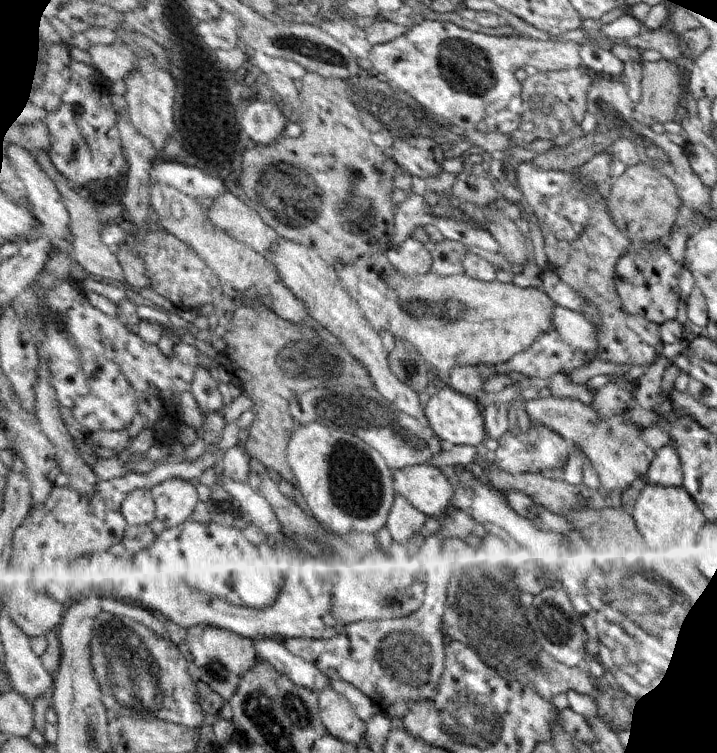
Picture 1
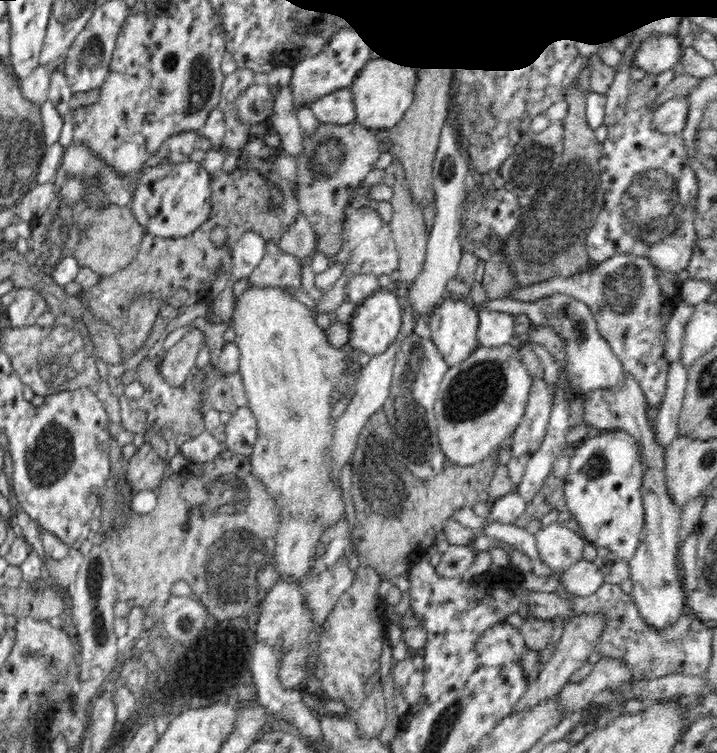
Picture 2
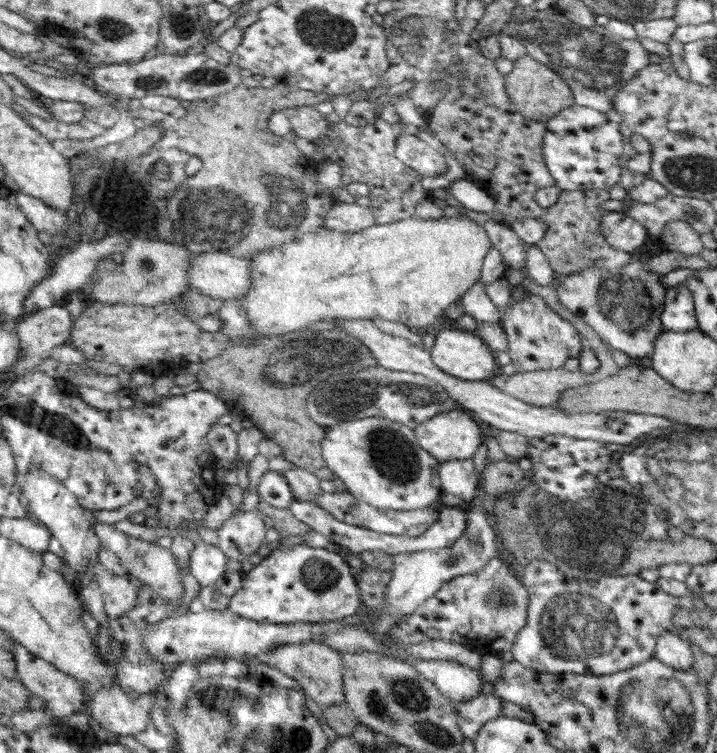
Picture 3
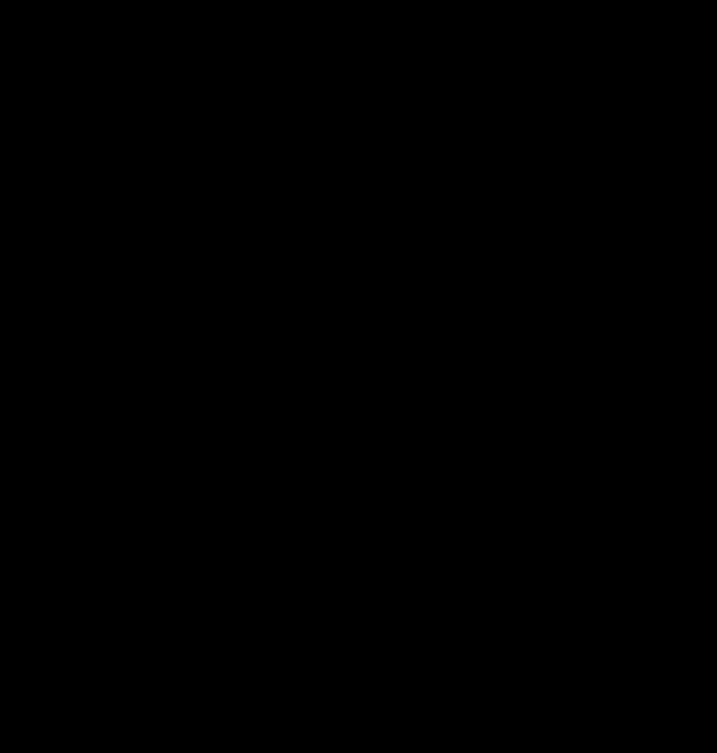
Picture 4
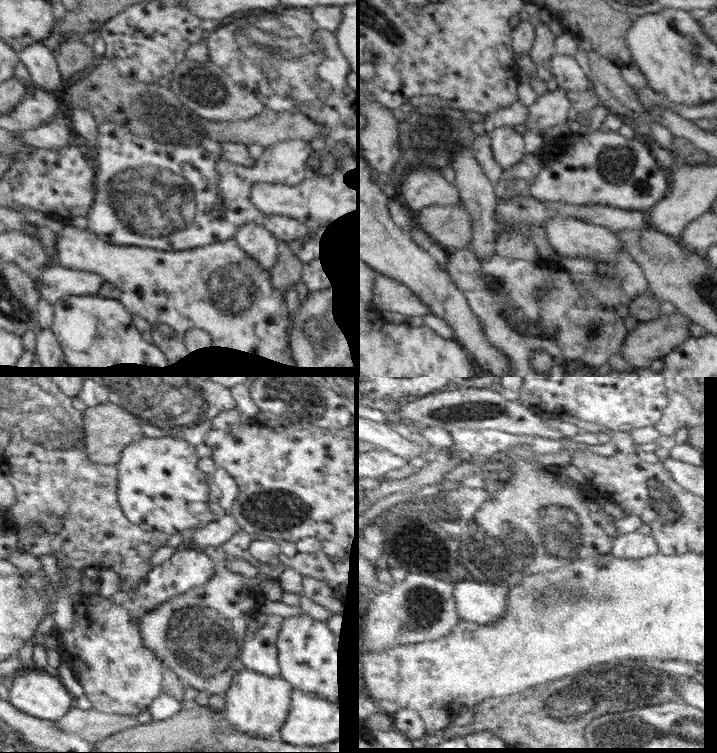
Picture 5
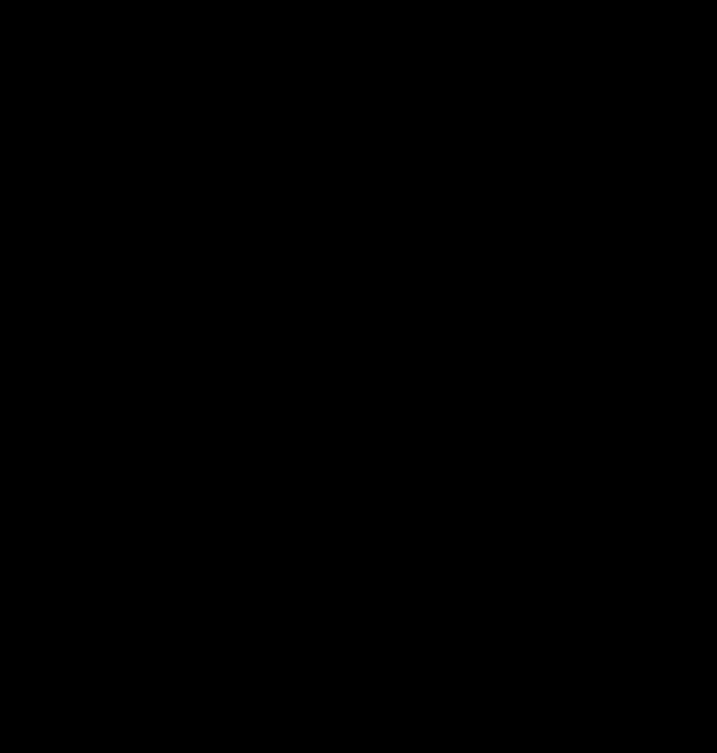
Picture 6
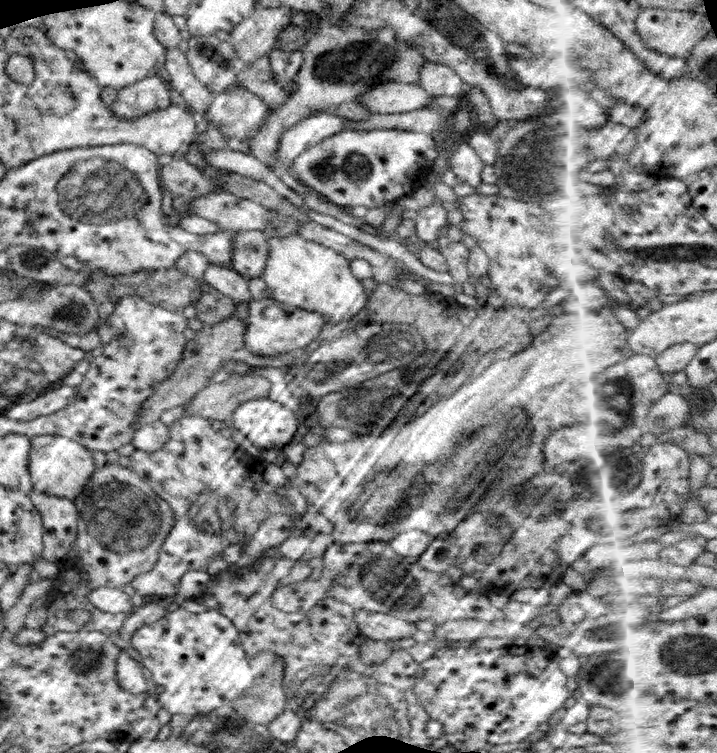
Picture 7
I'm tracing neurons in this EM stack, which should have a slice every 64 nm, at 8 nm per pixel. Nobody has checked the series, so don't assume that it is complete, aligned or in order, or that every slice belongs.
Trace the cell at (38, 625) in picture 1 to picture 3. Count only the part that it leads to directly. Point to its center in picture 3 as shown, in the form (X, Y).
(111, 708)

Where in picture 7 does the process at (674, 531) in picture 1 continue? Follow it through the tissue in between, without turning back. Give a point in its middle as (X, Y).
(58, 465)

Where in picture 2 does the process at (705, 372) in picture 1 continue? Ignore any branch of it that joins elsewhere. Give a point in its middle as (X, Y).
(256, 105)

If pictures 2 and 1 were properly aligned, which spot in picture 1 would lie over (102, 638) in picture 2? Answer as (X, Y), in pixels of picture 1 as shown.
(275, 41)

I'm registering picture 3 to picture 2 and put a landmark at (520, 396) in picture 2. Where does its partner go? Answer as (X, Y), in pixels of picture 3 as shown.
(390, 500)

